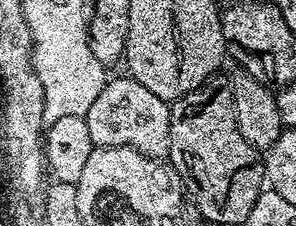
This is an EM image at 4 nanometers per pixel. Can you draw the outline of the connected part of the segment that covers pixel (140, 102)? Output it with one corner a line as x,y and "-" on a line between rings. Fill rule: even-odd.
129,74
108,79
101,94
89,106
86,114
89,138
93,138
96,148
132,148
145,156
163,158
169,150
169,122
171,104
157,98
157,94
145,90

